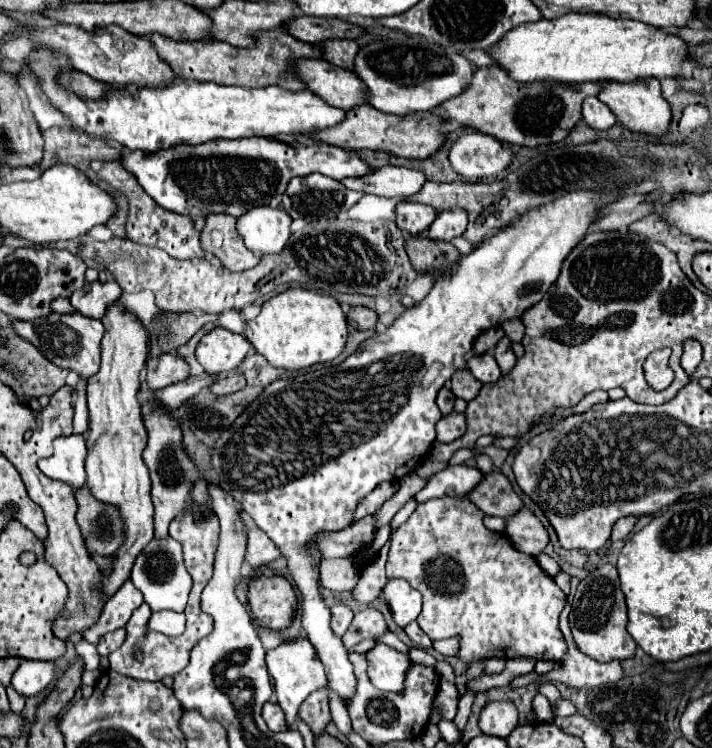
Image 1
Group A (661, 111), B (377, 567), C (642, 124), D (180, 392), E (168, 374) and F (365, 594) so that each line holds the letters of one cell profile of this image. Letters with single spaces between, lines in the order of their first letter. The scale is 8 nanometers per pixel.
A C
B F
D
E

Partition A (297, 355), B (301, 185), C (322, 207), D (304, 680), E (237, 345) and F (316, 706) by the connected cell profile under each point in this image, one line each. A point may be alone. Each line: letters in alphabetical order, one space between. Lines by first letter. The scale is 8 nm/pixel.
A
B C
D
E
F

